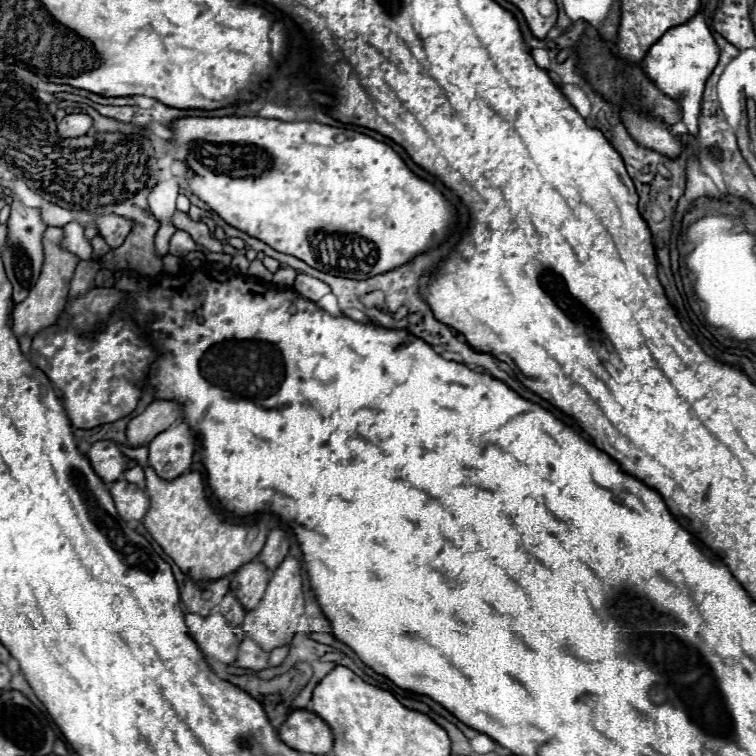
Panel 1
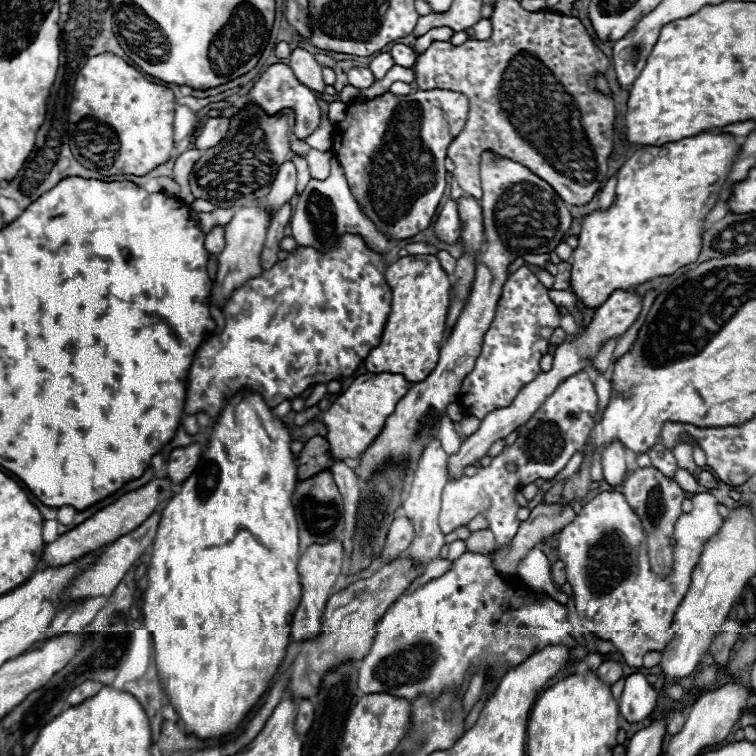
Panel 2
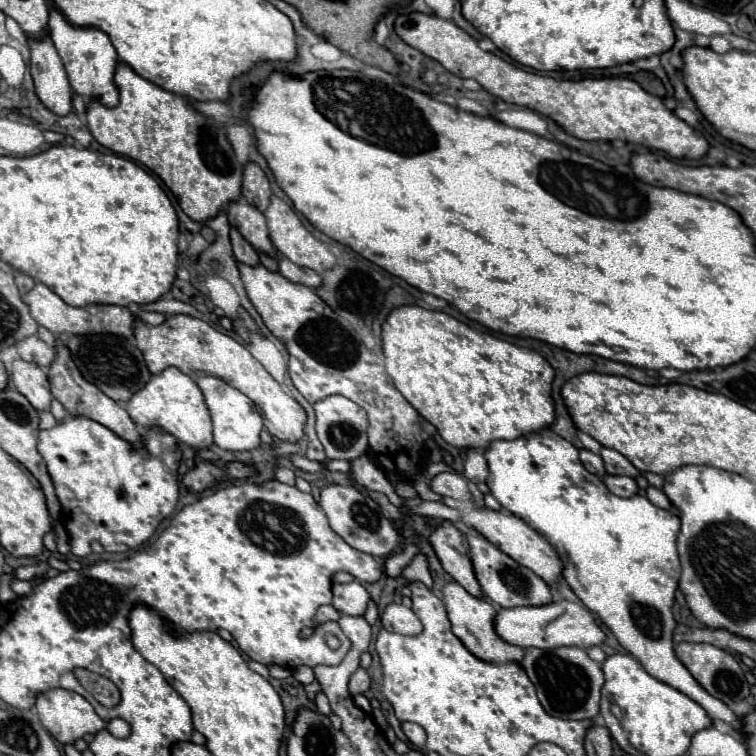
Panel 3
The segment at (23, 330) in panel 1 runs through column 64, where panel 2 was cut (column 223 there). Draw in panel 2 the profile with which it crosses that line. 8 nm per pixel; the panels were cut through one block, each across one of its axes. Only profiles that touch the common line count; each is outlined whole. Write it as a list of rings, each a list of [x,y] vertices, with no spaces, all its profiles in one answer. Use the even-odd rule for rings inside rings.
[[[260,202],[260,204],[254,204],[254,206],[240,208],[234,214],[234,218],[226,224],[226,232],[224,232],[226,246],[218,254],[218,274],[216,274],[216,284],[212,288],[212,300],[220,308],[224,306],[224,302],[230,298],[230,294],[236,288],[240,288],[248,278],[254,278],[256,274],[262,272],[260,252],[262,252],[262,246],[264,246],[264,240],[266,240],[270,220],[272,220],[272,216],[268,214],[266,204]]]

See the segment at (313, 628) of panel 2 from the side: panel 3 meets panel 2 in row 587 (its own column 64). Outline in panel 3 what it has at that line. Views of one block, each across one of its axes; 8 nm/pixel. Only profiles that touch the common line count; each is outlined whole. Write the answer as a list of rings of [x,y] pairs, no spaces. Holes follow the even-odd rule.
[[[40,282],[22,300],[30,306],[30,314],[34,316],[34,320],[54,334],[68,332],[74,336],[84,336],[90,332],[114,332],[114,336],[132,340],[134,324],[140,322],[126,306],[98,306],[98,304],[90,304],[90,306],[82,306],[82,308],[68,306],[58,294],[54,294],[48,286],[44,286]]]

